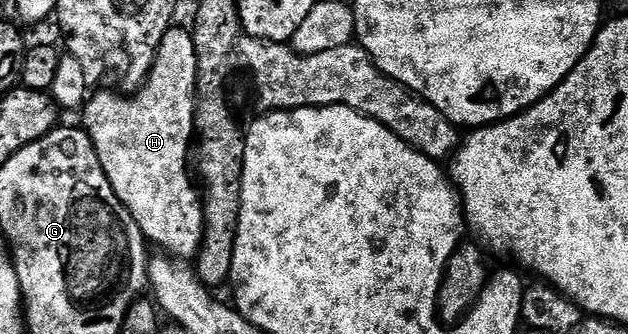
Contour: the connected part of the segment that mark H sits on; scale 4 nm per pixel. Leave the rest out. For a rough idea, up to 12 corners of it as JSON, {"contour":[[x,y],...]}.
{"contour":[[168,28],[139,91],[100,89],[83,130],[153,248],[206,238],[188,176],[198,57]]}

